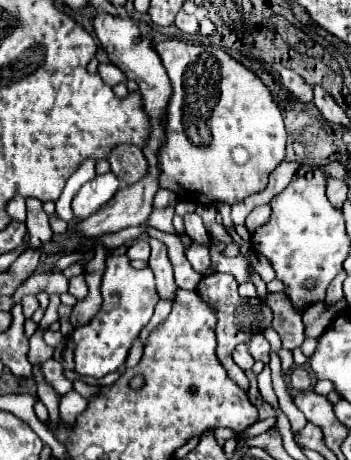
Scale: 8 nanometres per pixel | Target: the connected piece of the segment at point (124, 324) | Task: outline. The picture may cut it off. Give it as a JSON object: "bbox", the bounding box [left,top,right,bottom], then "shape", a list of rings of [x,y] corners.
{"bbox":[72,254,158,378],"shape":[[[126,254],[108,256],[106,272],[102,278],[102,298],[104,298],[102,308],[94,316],[94,320],[88,326],[76,328],[72,334],[76,342],[76,352],[74,352],[76,372],[92,378],[102,378],[118,370],[118,366],[126,362],[132,342],[136,340],[140,330],[150,322],[154,306],[158,302],[151,268],[141,270],[132,268]]]}

